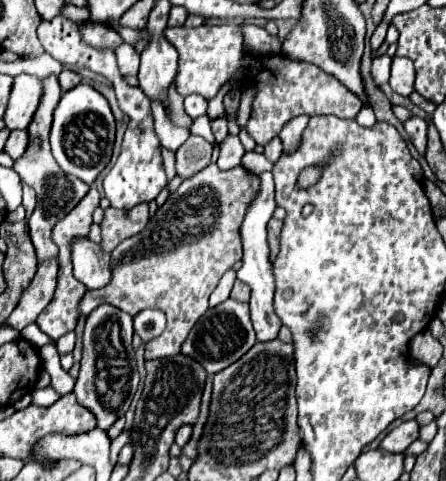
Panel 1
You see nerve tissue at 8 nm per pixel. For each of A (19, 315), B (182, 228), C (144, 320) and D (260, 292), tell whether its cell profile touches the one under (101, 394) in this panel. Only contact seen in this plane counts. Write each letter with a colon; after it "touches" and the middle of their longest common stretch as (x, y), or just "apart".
A: apart
B: touches (114, 306)
C: touches (132, 324)
D: apart

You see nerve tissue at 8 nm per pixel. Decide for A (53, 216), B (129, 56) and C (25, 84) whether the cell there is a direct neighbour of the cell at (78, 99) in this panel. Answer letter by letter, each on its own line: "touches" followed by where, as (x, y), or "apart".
A: touches (51, 150)
B: apart
C: apart

